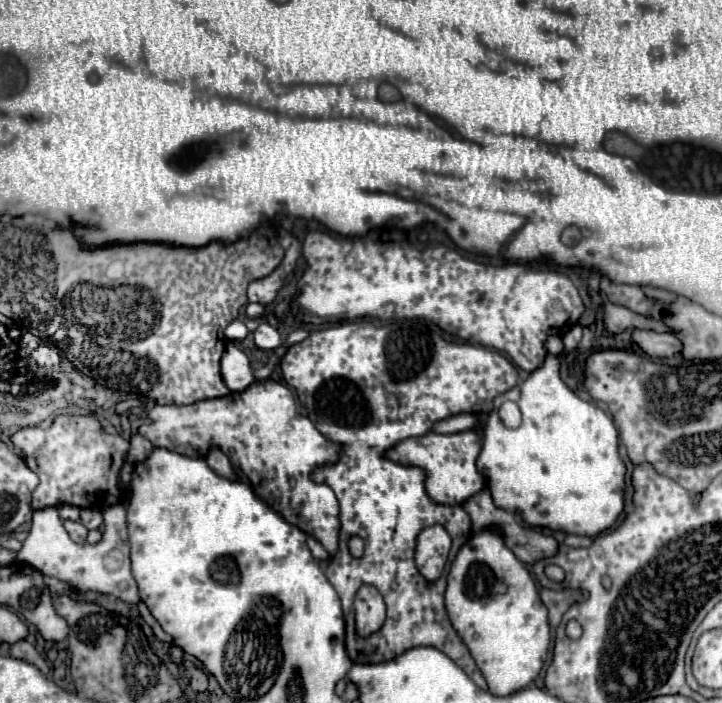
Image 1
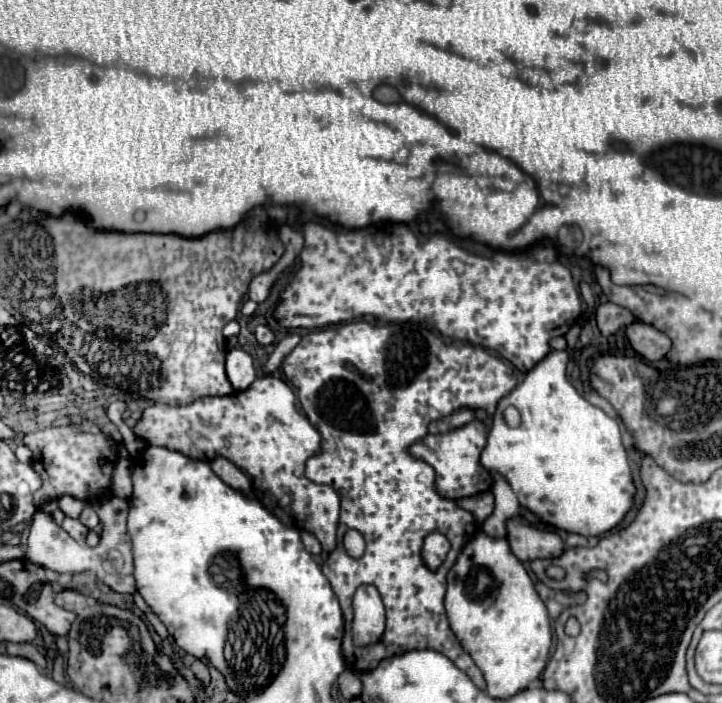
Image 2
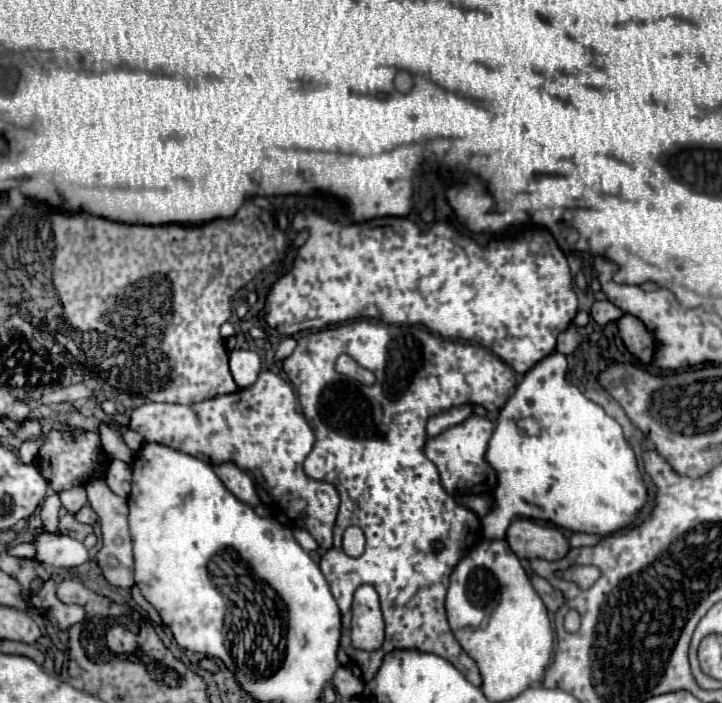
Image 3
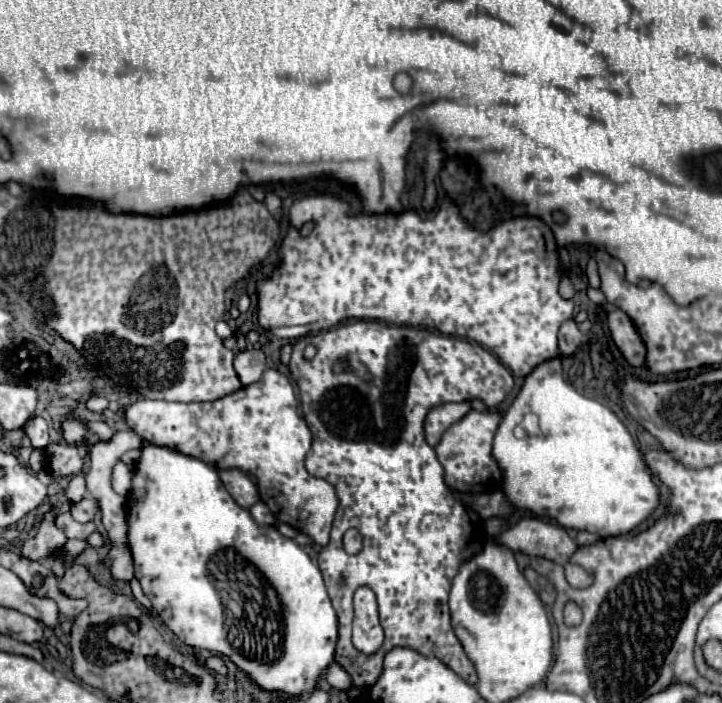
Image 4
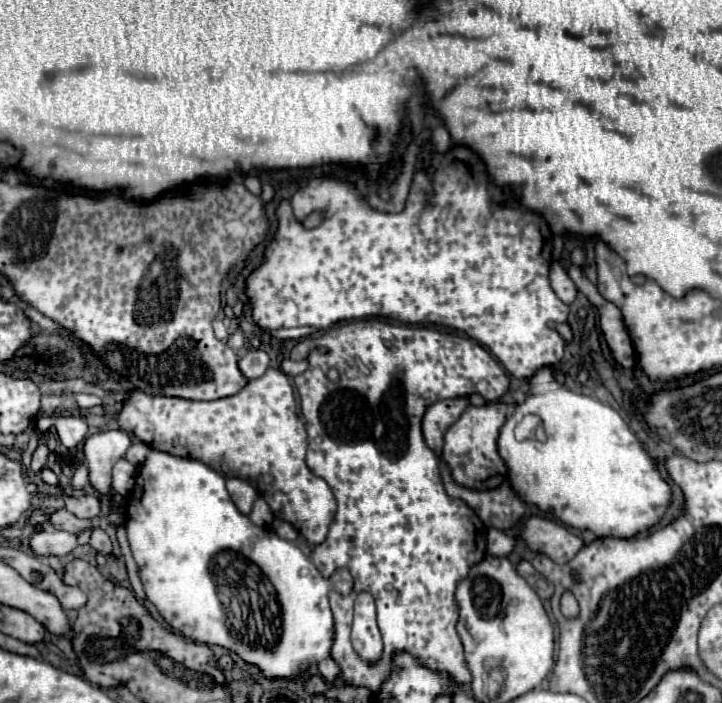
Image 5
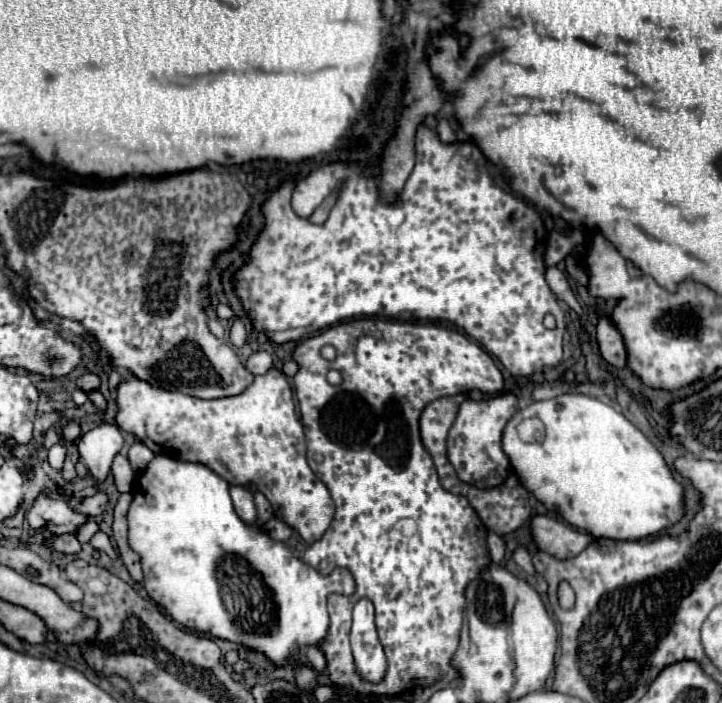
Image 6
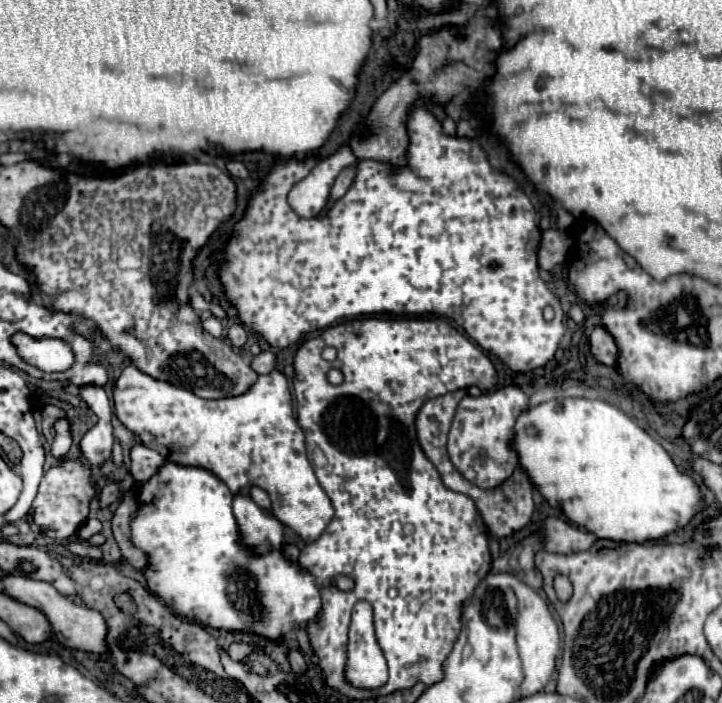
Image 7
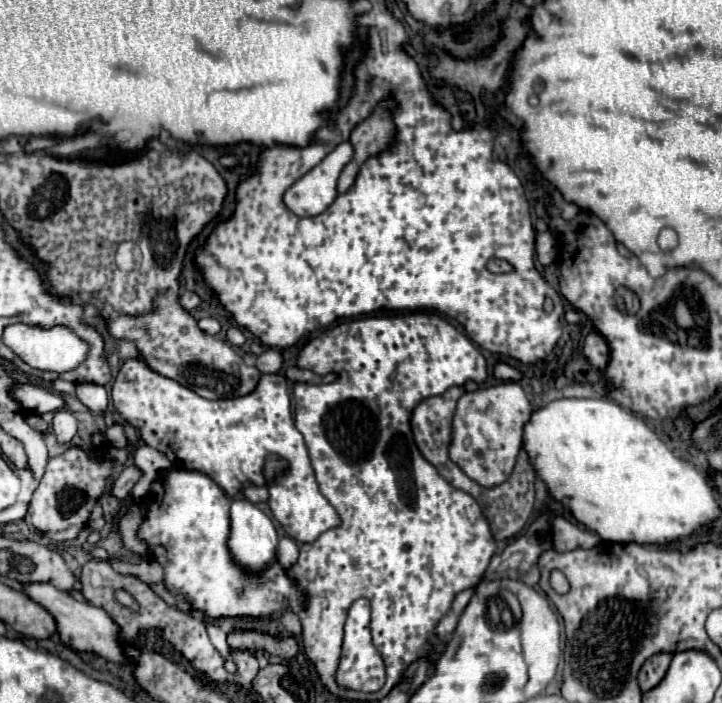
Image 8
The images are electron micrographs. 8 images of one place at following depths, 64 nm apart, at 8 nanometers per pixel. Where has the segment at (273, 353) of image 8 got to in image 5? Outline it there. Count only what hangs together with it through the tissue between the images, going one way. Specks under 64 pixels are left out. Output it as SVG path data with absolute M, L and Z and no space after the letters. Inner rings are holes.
M250 350L240 362L240 370L248 380L254 380L258 376L262 376L270 364L270 358L264 350Z

